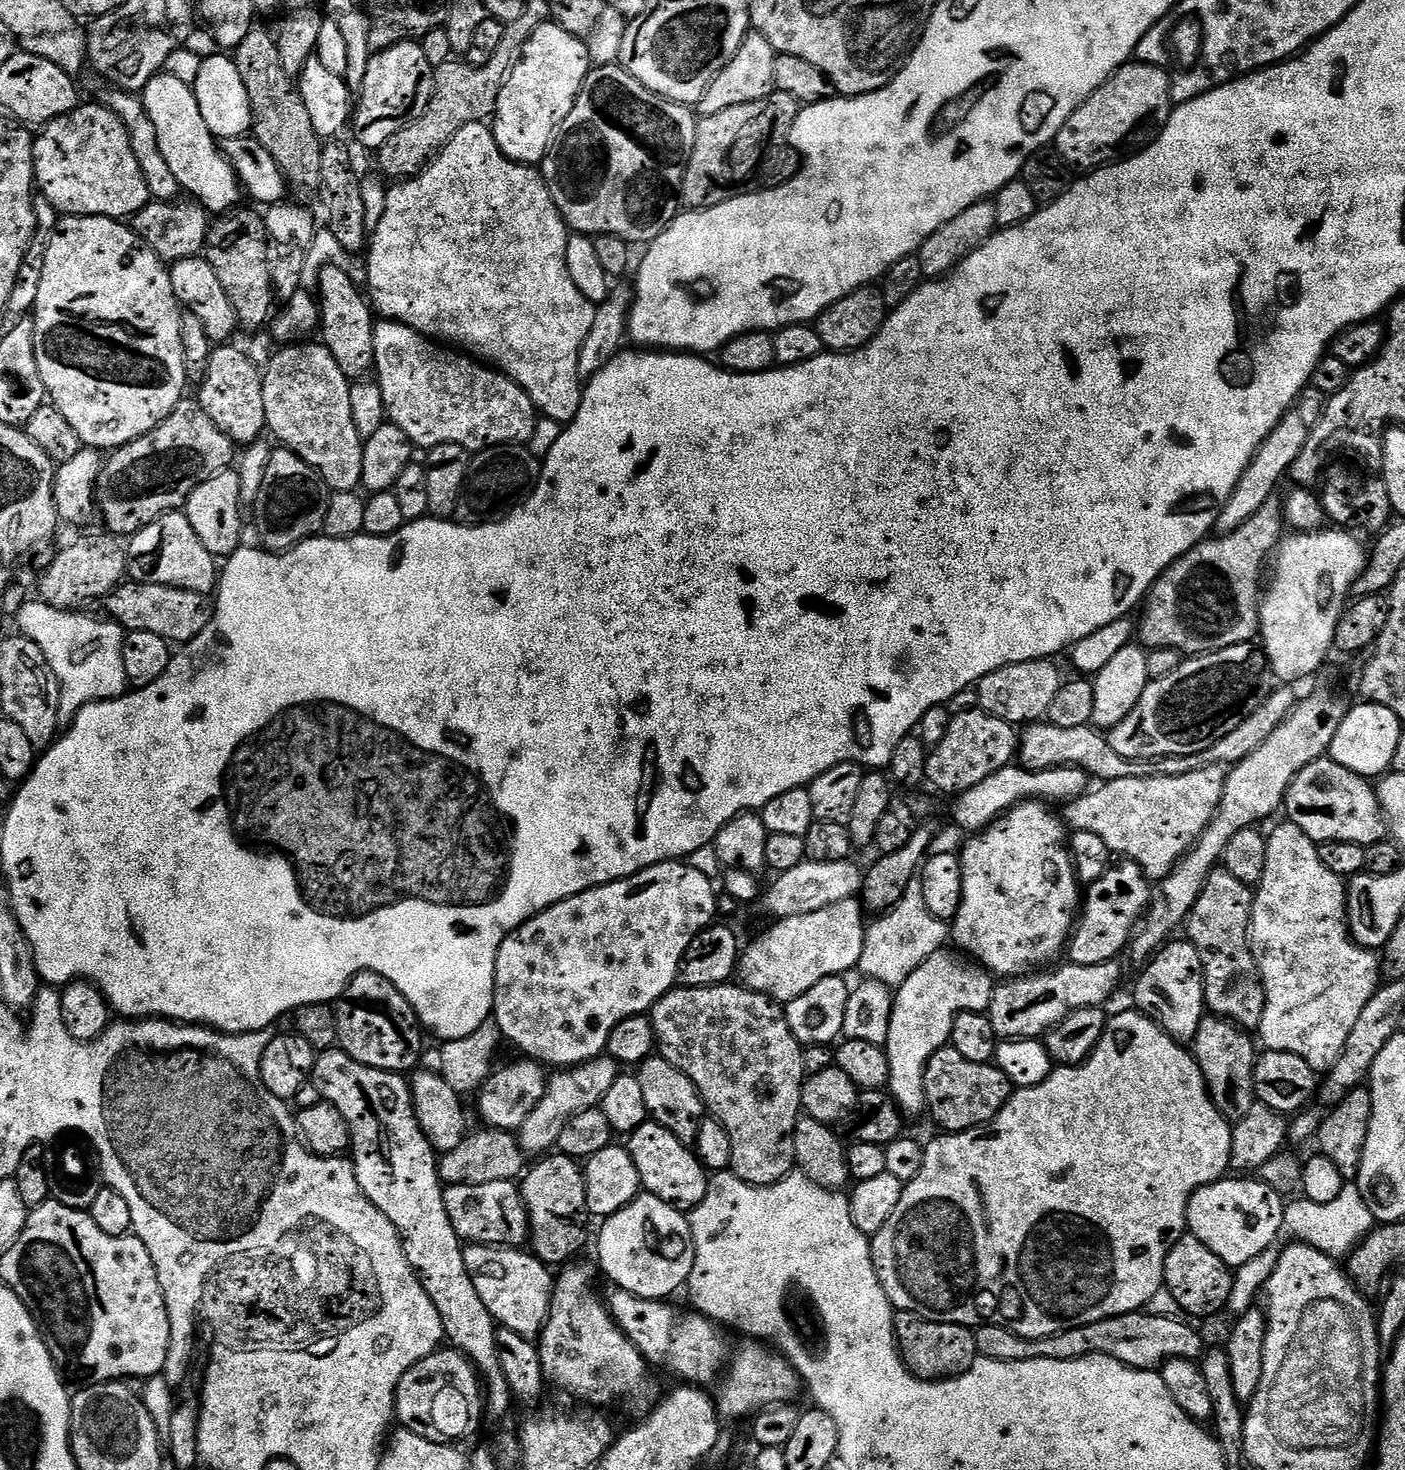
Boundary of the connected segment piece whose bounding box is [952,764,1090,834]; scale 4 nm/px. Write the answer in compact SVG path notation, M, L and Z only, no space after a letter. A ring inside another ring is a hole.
M1018 764L1003 767L990 774L970 790L961 792L953 801L952 814L958 827L975 834L983 831L1000 815L1023 800L1040 799L1045 802L1068 804L1081 798L1089 789L1090 778L1084 771L1072 767L1052 768L1050 771L1027 771Z

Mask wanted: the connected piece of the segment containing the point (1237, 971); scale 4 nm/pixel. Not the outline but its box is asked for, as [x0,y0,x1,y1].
[1186,866,1266,1030]

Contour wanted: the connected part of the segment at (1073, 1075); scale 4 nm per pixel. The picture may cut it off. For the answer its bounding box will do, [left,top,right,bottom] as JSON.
[871,1010,1233,1340]

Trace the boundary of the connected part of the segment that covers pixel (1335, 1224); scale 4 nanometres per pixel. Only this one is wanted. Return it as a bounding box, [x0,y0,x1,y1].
[1232,1182,1377,1306]

